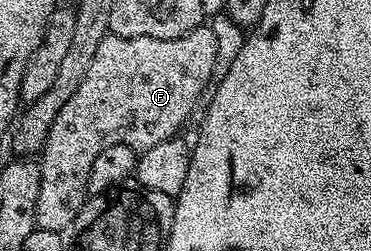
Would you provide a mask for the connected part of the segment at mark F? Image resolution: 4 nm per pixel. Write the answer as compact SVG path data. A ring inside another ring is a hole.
M201 26L190 30L185 36L169 40L150 37L124 38L111 34L102 38L98 51L94 53L94 59L86 69L86 78L82 78L78 90L70 94L66 106L58 110L58 118L54 118L50 134L39 153L40 185L36 199L36 228L61 234L71 229L86 199L90 166L94 166L94 158L98 158L98 154L102 154L106 146L125 144L143 150L158 146L158 142L163 140L173 139L179 133L176 131L191 118L200 95L209 91L217 58L218 38L214 38L211 26Z

